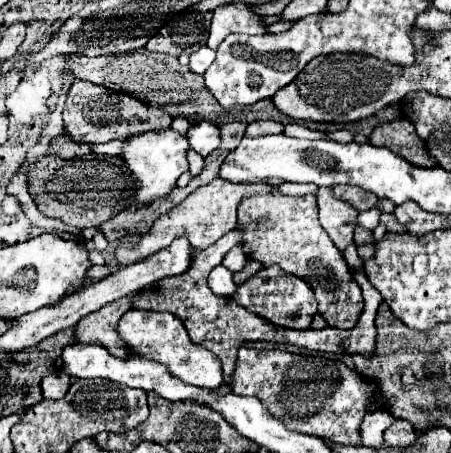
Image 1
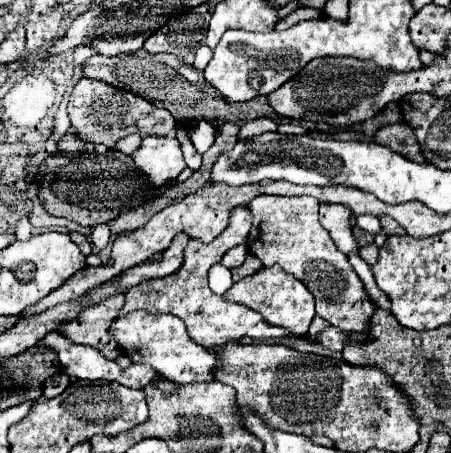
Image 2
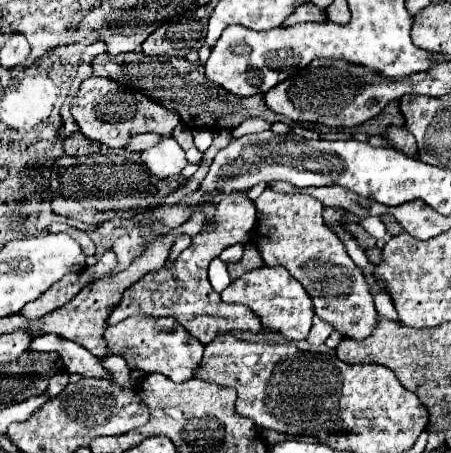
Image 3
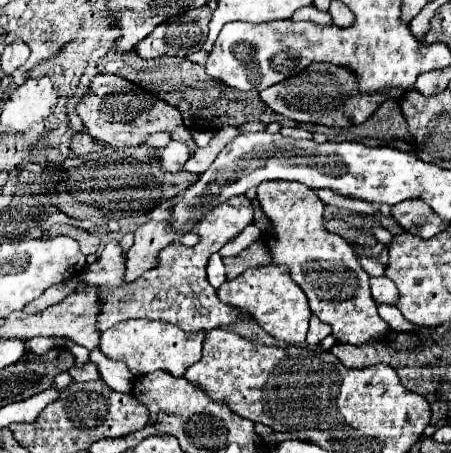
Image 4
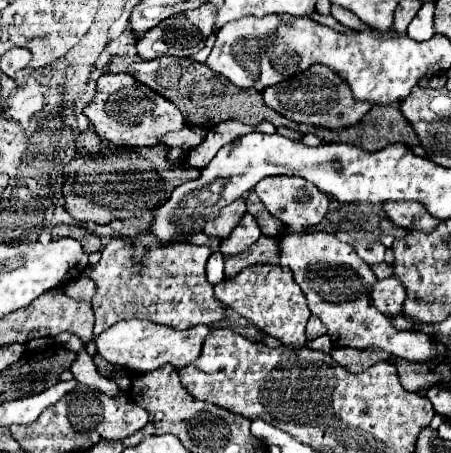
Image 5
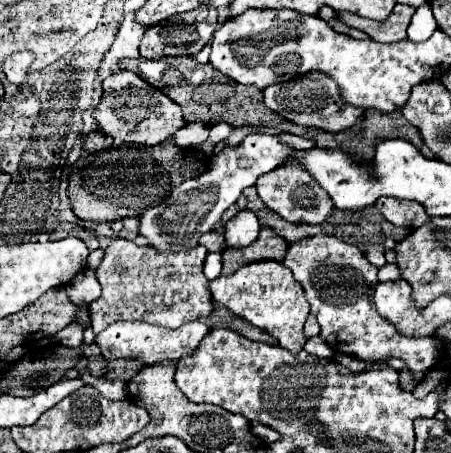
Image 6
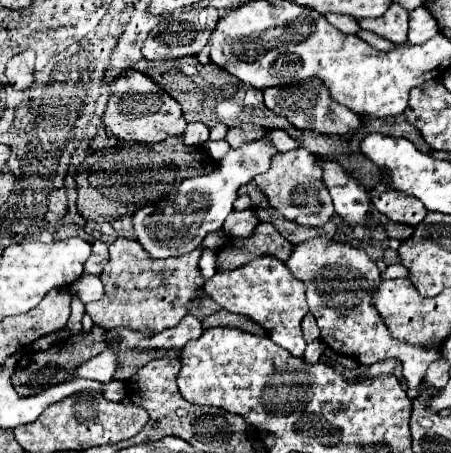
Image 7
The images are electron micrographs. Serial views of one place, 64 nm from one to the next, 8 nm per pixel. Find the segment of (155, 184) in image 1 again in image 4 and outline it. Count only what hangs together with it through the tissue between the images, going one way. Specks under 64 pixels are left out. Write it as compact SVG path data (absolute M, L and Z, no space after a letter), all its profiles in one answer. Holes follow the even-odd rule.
M172 140L168 146L152 150L150 156L160 162L162 172L180 172L188 160L188 148L182 142Z

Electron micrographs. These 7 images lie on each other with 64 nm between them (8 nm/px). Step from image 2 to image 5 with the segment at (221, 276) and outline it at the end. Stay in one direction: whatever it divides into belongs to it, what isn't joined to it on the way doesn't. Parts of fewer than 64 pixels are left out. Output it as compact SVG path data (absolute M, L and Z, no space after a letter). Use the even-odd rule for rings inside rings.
M214 252L214 254L208 258L206 276L208 276L208 282L210 282L210 284L218 284L218 282L224 280L224 256L222 256L220 252Z

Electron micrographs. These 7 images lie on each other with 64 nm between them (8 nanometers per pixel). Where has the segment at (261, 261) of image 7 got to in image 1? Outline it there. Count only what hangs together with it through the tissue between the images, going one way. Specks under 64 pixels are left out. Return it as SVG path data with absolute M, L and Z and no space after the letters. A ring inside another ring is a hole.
M276 266L262 268L256 276L240 284L232 300L236 300L240 306L248 308L250 312L266 318L276 326L294 328L294 330L308 330L316 314L316 298L310 284L304 282L302 278L286 274L282 268L276 268Z

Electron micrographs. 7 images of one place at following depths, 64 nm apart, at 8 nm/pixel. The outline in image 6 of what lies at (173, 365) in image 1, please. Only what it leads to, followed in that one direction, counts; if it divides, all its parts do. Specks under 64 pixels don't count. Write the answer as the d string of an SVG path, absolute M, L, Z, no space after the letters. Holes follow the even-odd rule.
M118 321L106 328L104 332L100 332L94 342L100 346L100 352L106 360L118 360L118 358L126 358L126 360L138 360L144 366L152 366L164 360L180 360L184 356L190 356L196 352L200 340L206 336L210 328L200 322L188 322L184 326L177 329L167 329L164 327L153 326L142 322Z

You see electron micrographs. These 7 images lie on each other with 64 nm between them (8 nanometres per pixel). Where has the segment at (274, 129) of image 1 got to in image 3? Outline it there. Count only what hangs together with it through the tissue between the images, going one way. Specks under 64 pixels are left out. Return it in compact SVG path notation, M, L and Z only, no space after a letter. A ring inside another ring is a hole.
M252 118L252 120L246 120L244 124L240 124L236 130L234 130L234 136L240 138L244 134L254 134L254 132L262 132L262 130L268 130L272 124L262 120L262 118Z

